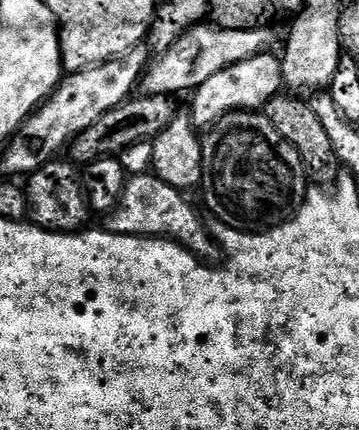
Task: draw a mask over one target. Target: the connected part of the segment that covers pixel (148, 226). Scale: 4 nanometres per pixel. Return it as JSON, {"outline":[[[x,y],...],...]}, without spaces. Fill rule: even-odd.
{"outline":[[[154,173],[129,174],[124,183],[120,203],[103,216],[103,230],[112,235],[138,235],[153,239],[170,239],[192,252],[201,261],[216,261],[222,252],[219,243],[212,238],[209,224],[192,208],[189,196],[183,191],[166,185]]]}

